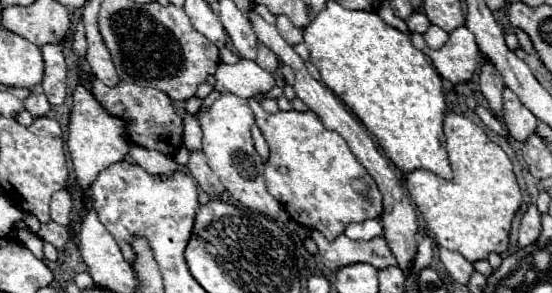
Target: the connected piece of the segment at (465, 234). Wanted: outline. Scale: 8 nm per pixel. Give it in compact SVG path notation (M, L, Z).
M446 115L444 135L454 177L446 181L432 171L412 171L406 179L412 201L440 247L458 251L472 263L488 259L492 251L504 253L508 249L512 219L522 201L508 155L464 115Z

